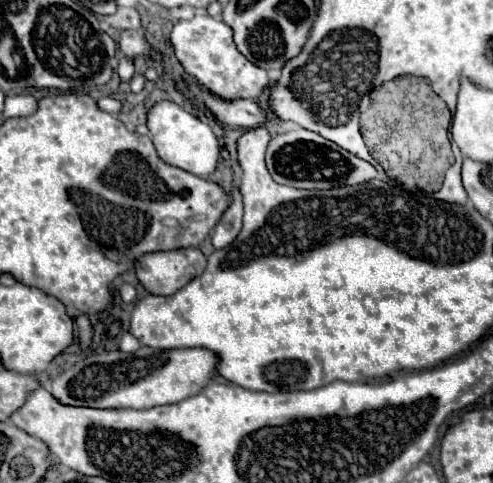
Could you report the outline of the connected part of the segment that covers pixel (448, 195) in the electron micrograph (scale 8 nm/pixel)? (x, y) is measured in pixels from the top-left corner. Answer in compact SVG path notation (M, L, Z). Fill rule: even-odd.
M452 146L455 156L453 168L449 168L449 172L445 172L445 180L443 186L437 190L437 198L445 200L445 202L457 202L457 204L467 204L467 192L463 188L461 178L461 168L463 157L457 146Z

